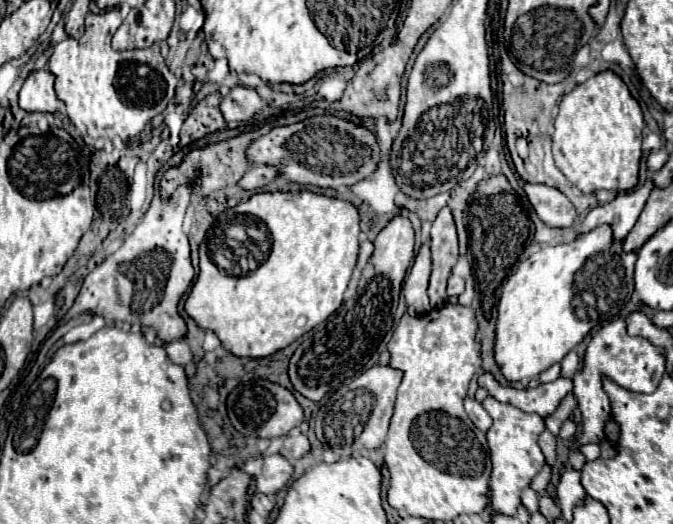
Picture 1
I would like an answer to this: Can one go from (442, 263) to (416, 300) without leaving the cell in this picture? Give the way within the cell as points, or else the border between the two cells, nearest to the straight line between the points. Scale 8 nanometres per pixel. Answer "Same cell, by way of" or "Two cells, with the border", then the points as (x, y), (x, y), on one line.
Two cells, with the border (429, 239), (432, 253), (432, 271), (428, 282), (428, 296), (430, 299), (430, 306), (432, 308)

